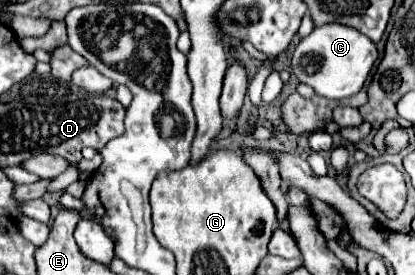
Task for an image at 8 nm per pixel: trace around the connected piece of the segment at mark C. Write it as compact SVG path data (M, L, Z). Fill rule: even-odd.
M330 23L330 25L316 27L306 39L298 43L292 57L292 73L298 77L300 83L310 85L316 95L340 101L344 97L356 95L364 87L376 59L378 59L378 49L366 35L354 31L352 27ZM308 63L316 65L314 75L306 73Z

